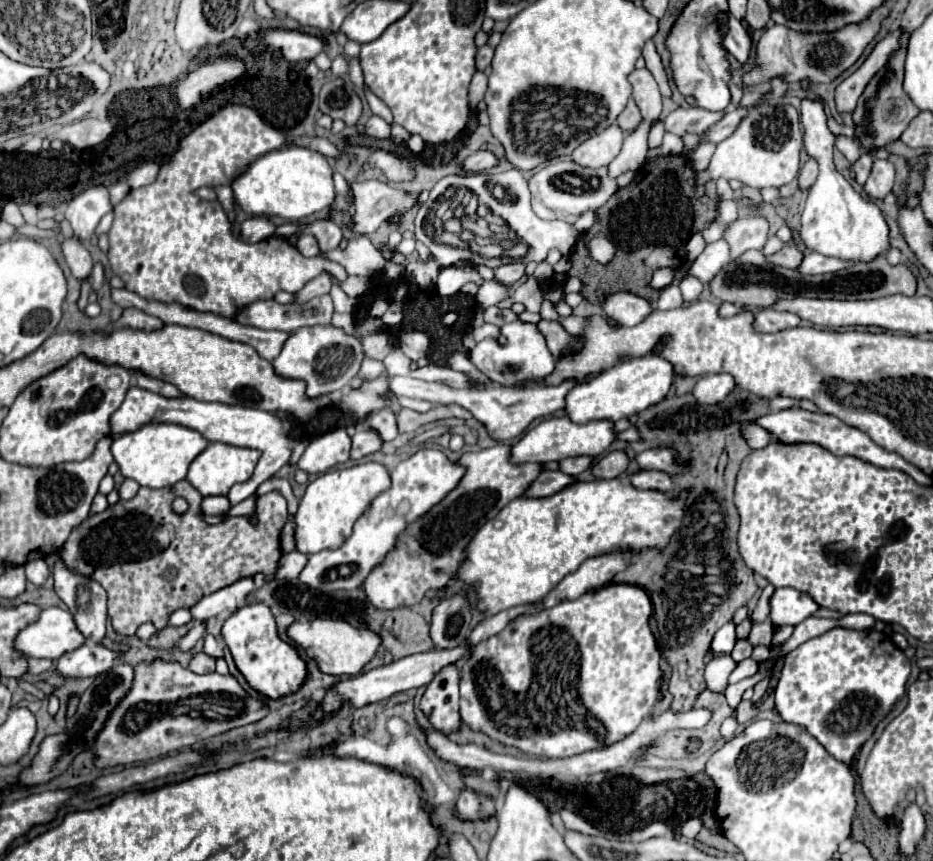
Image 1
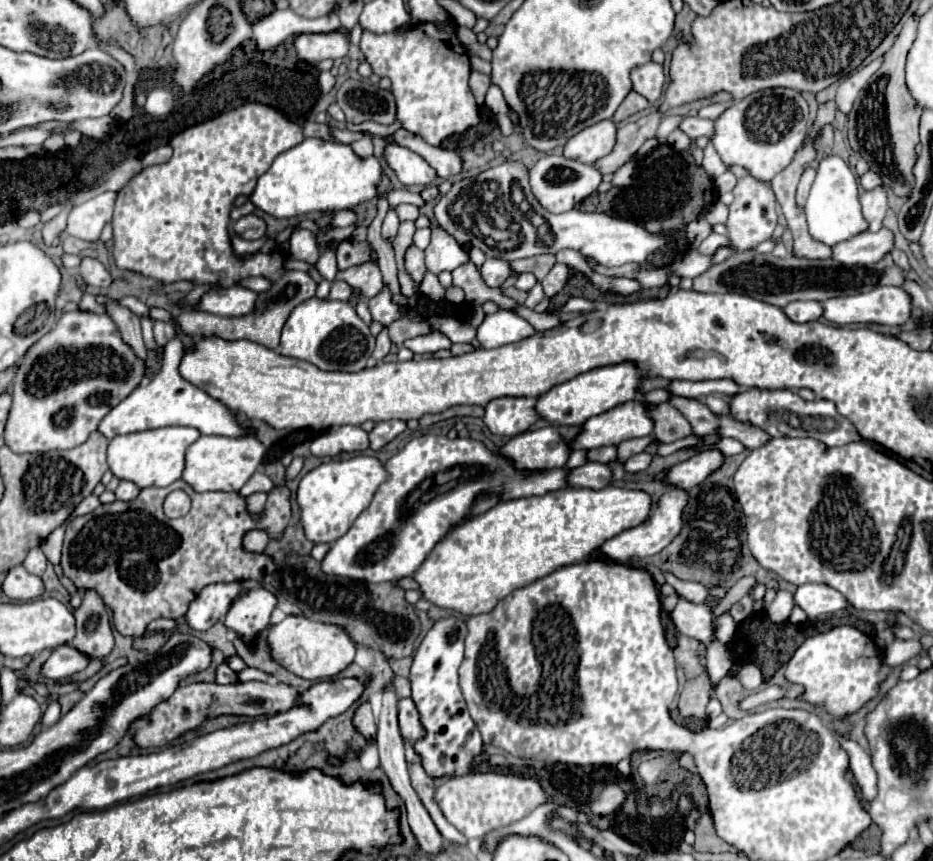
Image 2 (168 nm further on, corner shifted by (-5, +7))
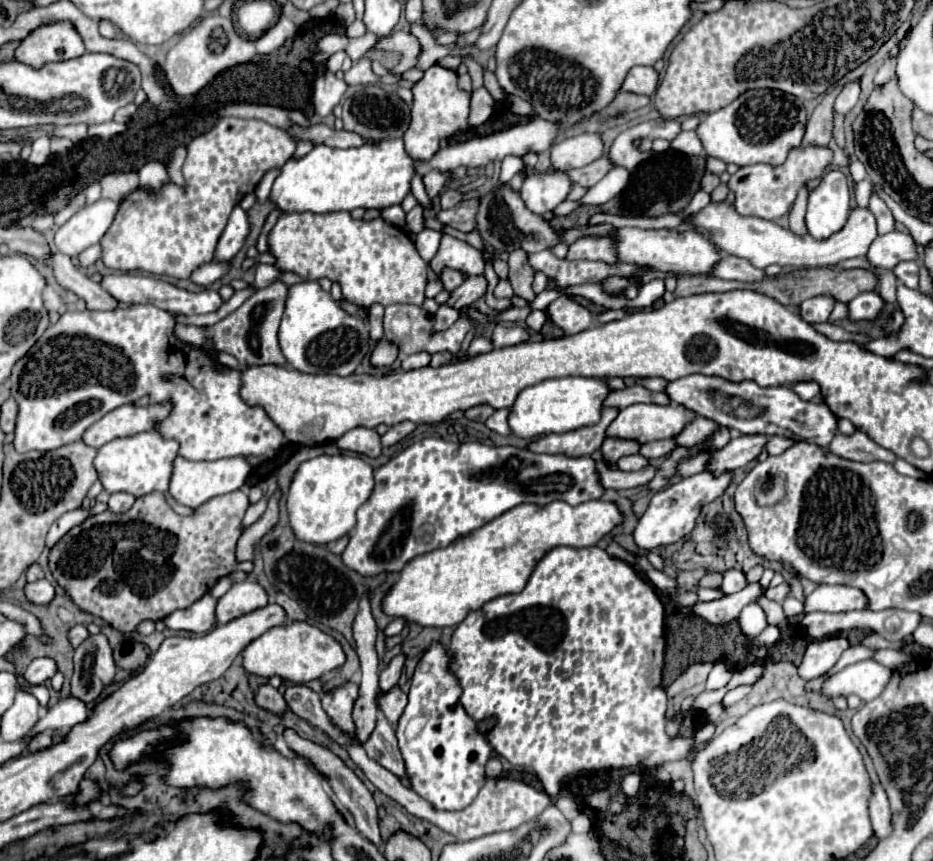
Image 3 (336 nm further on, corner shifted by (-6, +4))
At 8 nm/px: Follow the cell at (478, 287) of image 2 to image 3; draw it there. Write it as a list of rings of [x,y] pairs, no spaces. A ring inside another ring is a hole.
[[[447,269],[441,273],[441,281],[443,281],[443,289],[447,291],[453,291],[457,289],[463,281],[465,281],[465,275],[461,271],[455,271],[455,269]]]

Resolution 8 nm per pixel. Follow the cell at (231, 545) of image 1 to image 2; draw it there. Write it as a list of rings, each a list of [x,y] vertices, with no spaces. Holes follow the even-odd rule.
[[[178,480],[166,488],[144,488],[140,490],[136,500],[130,502],[112,502],[102,504],[94,512],[74,518],[64,536],[62,546],[62,572],[72,580],[78,590],[94,590],[104,600],[104,604],[112,610],[114,626],[124,636],[142,636],[146,626],[156,618],[180,618],[186,614],[190,602],[198,596],[198,592],[208,584],[218,582],[238,582],[238,580],[262,580],[266,574],[274,572],[274,562],[264,554],[252,554],[242,548],[244,532],[252,528],[266,530],[270,538],[280,538],[284,528],[290,522],[290,490],[286,486],[274,488],[268,492],[268,500],[264,504],[262,514],[250,514],[246,508],[246,498],[238,492],[194,492],[186,482]],[[172,490],[184,490],[190,500],[192,508],[182,518],[166,518],[162,512],[164,498]]]

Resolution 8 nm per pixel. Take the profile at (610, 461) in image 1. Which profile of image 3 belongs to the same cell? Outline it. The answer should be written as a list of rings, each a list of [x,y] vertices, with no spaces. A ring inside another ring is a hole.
[[[667,439],[667,441],[651,441],[651,443],[641,445],[639,455],[647,457],[647,459],[655,459],[655,457],[669,455],[673,449],[675,449],[675,443],[671,439]]]

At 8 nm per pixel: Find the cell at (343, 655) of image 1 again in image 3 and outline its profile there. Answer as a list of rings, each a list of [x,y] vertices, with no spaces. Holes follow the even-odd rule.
[[[293,621],[287,625],[279,625],[251,641],[243,651],[243,667],[247,673],[255,673],[259,677],[279,675],[291,683],[309,683],[325,673],[339,669],[345,663],[345,653],[341,645],[321,629],[305,623]]]

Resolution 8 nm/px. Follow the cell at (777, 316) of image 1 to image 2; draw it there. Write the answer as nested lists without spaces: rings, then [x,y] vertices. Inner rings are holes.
[[[794,302],[784,308],[786,316],[794,322],[810,322],[822,318],[822,304],[820,302]]]

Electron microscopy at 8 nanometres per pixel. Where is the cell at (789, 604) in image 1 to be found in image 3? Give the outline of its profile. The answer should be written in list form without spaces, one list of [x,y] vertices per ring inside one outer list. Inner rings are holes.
[[[817,585],[817,589],[805,599],[805,613],[813,613],[813,611],[839,613],[839,611],[865,609],[865,605],[867,605],[867,597],[861,591],[855,591],[855,587]]]

